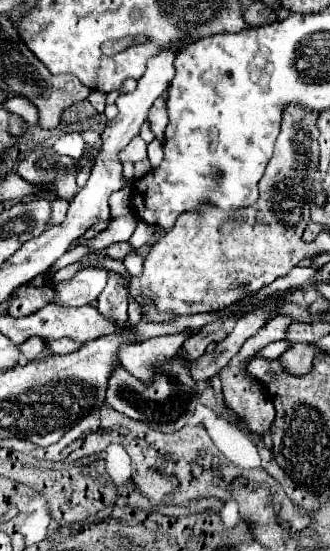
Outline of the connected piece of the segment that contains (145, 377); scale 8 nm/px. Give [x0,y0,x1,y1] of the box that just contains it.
[117,331,197,383]

